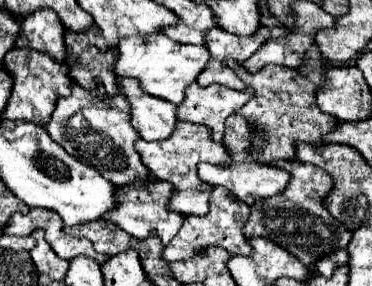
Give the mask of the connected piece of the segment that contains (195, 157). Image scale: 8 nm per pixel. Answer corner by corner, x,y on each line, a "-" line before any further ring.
192,122
178,124
174,134
170,138
162,140
162,142
138,140
136,150
142,156
142,162
148,166
148,170
158,180
166,180
166,182
174,184
176,194
170,200
168,208
176,210
176,212
182,212
186,216
190,216
190,214
206,216
206,212
208,212
208,200
210,200
212,186
200,180
198,164
200,162
208,162
208,164
214,164
214,166
230,166
232,164
230,154
226,152
224,144
210,140
210,128
206,128
202,124
192,124

